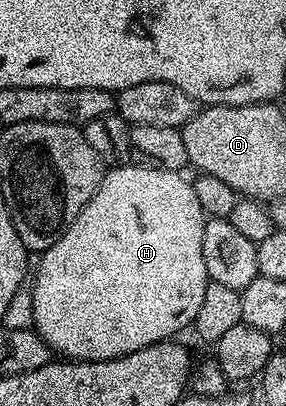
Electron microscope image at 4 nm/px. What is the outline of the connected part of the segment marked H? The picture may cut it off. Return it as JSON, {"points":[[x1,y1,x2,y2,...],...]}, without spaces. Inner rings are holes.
{"points":[[114,166,103,175,100,186,88,198,84,210,72,218,68,230,60,234,53,246,47,252,41,253,38,273,32,276,32,310,34,311,33,329,44,338,44,342,59,357,69,358,71,361,80,360,111,360,120,358,124,354,132,354,136,350,144,350,144,346,160,344,163,340,177,337,177,332,189,329,194,323,200,306,204,303,204,290,208,283,202,243,204,242,204,226,207,217,202,214,200,201,196,198,196,190,189,179,185,180,182,172,169,172,163,168,148,168,145,166]]}

